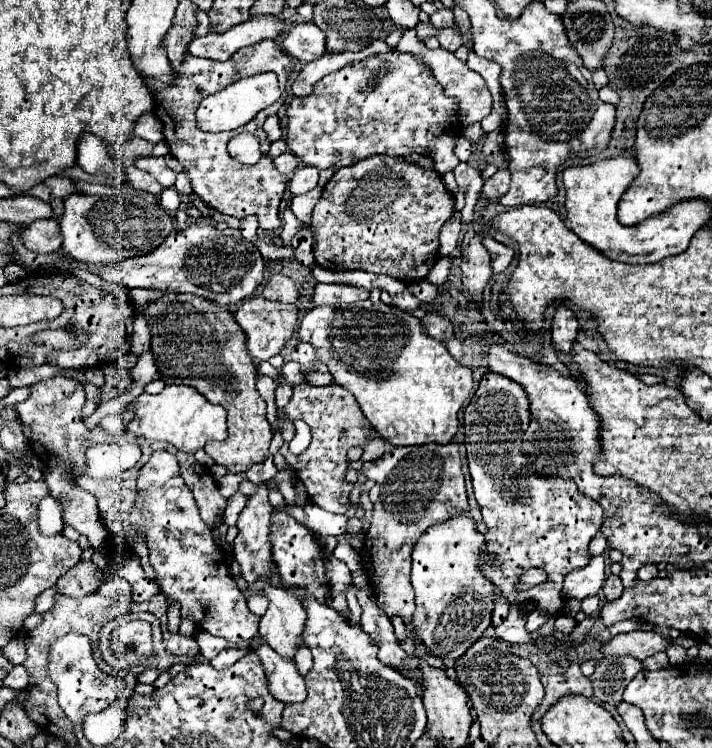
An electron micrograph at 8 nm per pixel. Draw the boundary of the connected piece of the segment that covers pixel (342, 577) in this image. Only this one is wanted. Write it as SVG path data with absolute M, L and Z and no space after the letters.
M330 556L326 558L326 576L328 576L328 582L332 588L344 592L346 586L352 582L352 576L350 576L350 570L346 566L346 562Z

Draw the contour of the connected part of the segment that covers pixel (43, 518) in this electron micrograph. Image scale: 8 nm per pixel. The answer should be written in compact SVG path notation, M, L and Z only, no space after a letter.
M52 494L44 496L40 500L40 504L38 504L38 526L40 526L40 532L44 532L48 536L52 536L56 532L62 532L62 526L64 526L62 514L64 514L62 500L54 498Z

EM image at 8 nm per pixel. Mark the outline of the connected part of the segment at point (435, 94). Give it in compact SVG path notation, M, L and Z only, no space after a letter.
M394 52L392 56L370 56L370 58L362 60L362 62L352 62L348 66L344 66L344 68L340 68L340 70L324 76L322 80L318 80L314 84L312 94L302 96L302 98L298 98L298 96L292 98L292 102L290 102L288 110L286 110L286 118L288 118L288 126L286 126L286 144L288 144L288 150L292 154L296 154L304 164L312 164L312 166L316 166L320 170L324 170L324 168L338 170L342 166L350 166L350 164L354 164L354 162L358 162L362 158L368 158L372 154L388 154L388 156L402 156L402 158L406 158L406 156L410 156L410 154L416 152L416 154L422 154L422 156L430 156L434 160L436 172L440 172L440 174L444 174L448 170L454 170L456 164L460 162L458 156L454 154L454 144L456 144L456 136L460 132L460 126L452 126L452 122L456 120L456 100L446 98L440 92L440 84L436 84L436 78L432 76L432 72L428 72L426 64L422 64L420 58L416 58L412 54Z

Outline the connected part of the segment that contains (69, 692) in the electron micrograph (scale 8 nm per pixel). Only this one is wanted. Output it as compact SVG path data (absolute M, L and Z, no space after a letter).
M70 632L50 646L50 678L58 688L58 702L70 720L84 720L90 712L100 712L112 704L126 688L124 680L102 672L92 656L92 642L84 634Z

